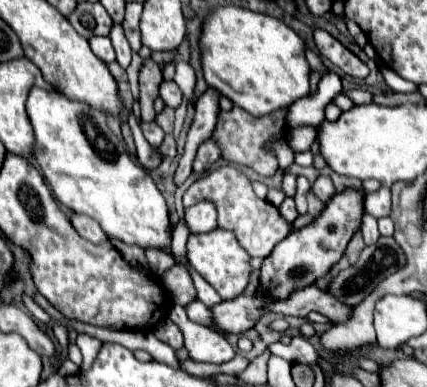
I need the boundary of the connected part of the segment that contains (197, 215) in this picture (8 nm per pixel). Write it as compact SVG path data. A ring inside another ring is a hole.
M203 200L191 208L185 210L185 220L191 228L191 232L211 232L217 228L217 210L215 204L209 200Z

